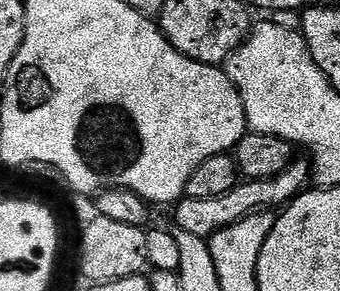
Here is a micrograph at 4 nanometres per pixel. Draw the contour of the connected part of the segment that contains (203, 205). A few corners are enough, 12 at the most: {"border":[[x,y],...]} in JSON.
{"border":[[302,157],[275,179],[239,182],[224,197],[177,201],[173,222],[209,240],[307,190]]}

